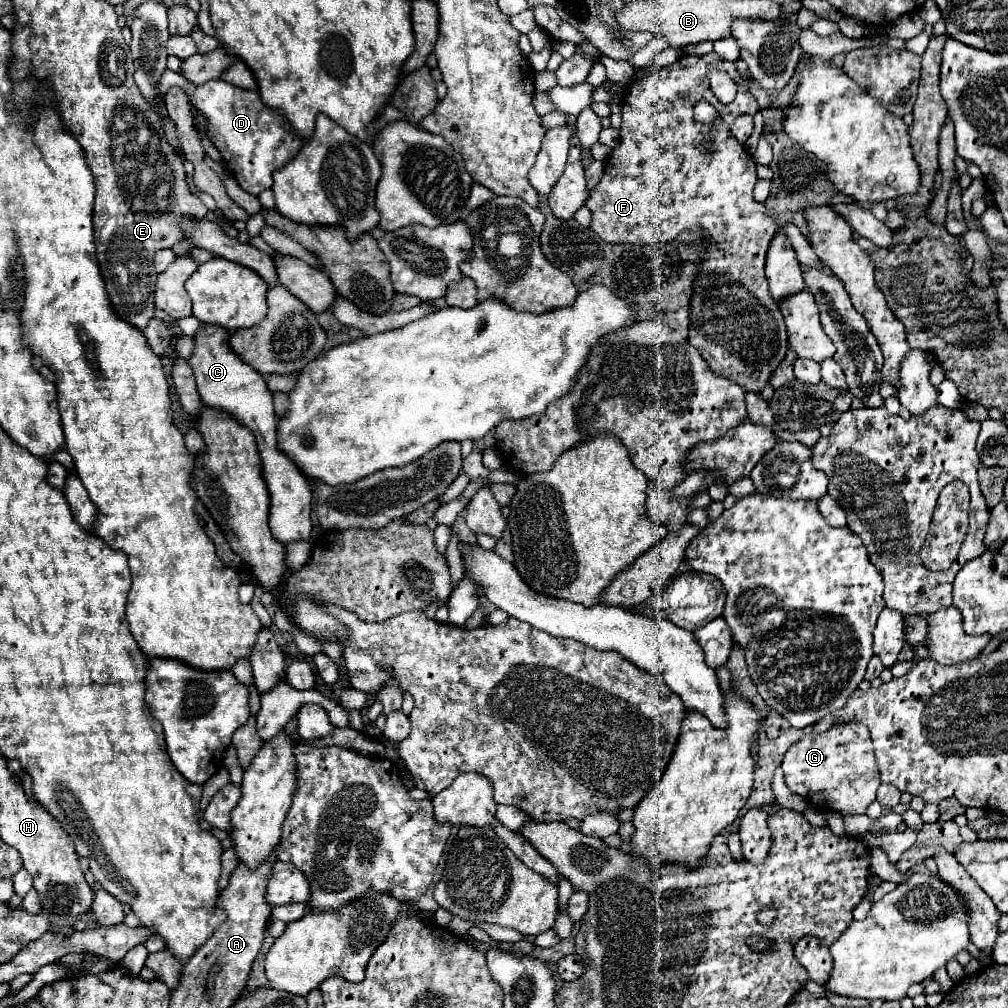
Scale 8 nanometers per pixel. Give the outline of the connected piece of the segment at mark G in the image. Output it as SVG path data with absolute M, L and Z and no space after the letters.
M863 723L833 725L825 733L809 733L793 743L781 763L787 787L819 809L837 809L841 815L865 815L881 785L869 729Z

